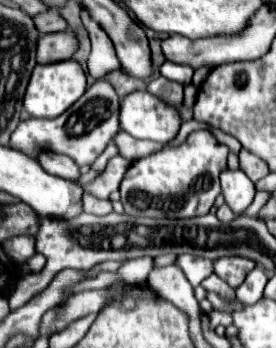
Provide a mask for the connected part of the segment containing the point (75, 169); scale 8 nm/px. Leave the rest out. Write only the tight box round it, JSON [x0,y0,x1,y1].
[40,152,80,182]

